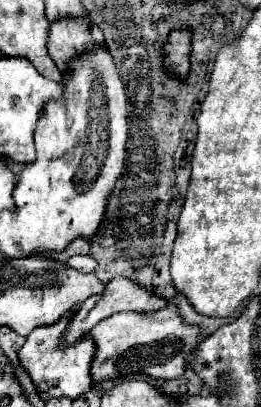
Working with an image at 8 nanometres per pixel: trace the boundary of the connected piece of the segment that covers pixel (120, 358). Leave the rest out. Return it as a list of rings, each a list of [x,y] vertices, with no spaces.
[[[166,305],[158,313],[116,313],[96,327],[92,327],[86,337],[92,339],[96,351],[92,357],[92,387],[100,387],[106,379],[110,383],[120,381],[124,375],[148,375],[152,379],[174,379],[184,375],[184,355],[198,343],[200,329],[196,325],[184,325],[178,309]]]

